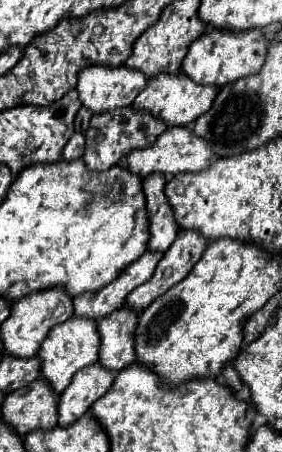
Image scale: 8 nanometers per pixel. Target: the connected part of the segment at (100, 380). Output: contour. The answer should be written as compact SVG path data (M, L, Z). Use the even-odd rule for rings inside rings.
M98 363L78 371L72 383L58 399L58 425L60 427L72 425L92 407L92 403L96 403L100 397L106 395L112 383L114 375L104 367L100 367Z

